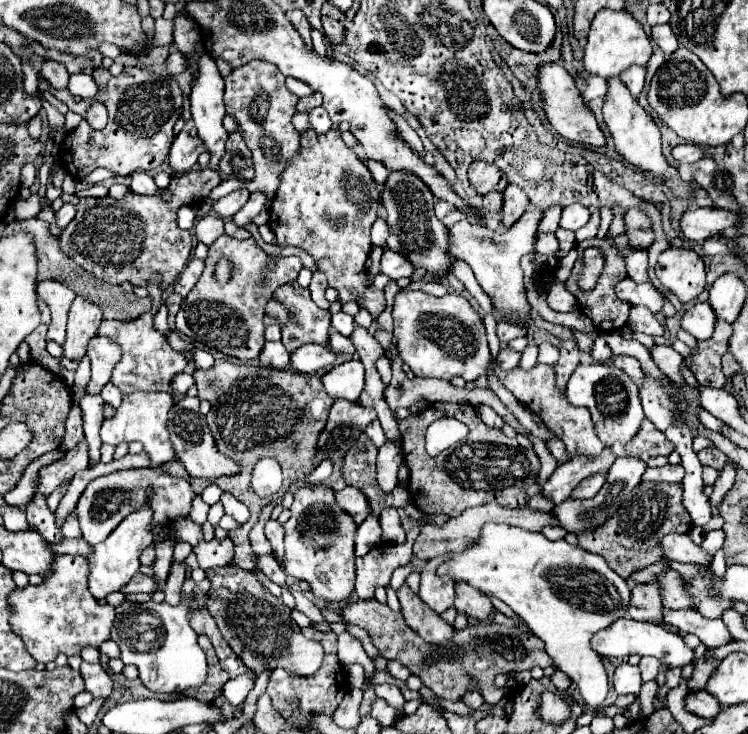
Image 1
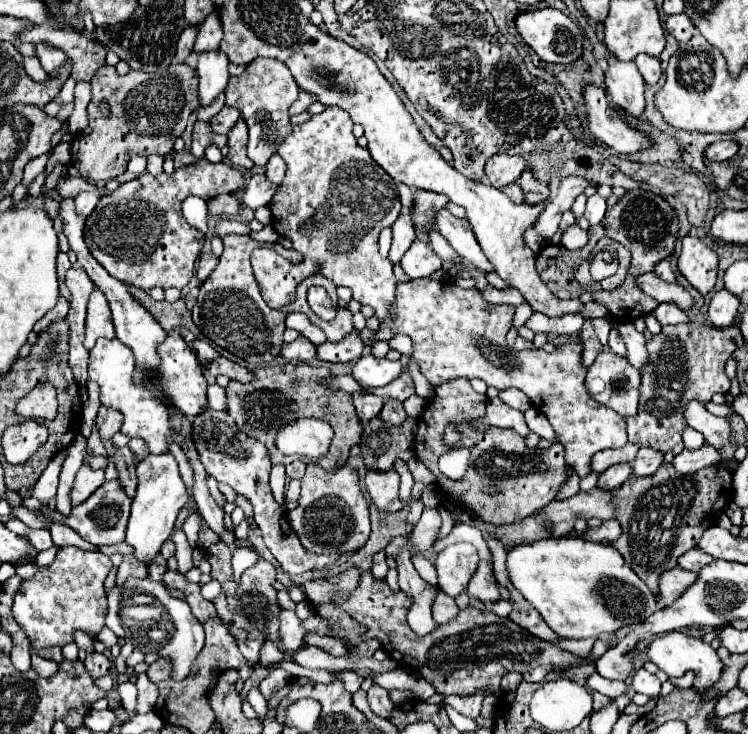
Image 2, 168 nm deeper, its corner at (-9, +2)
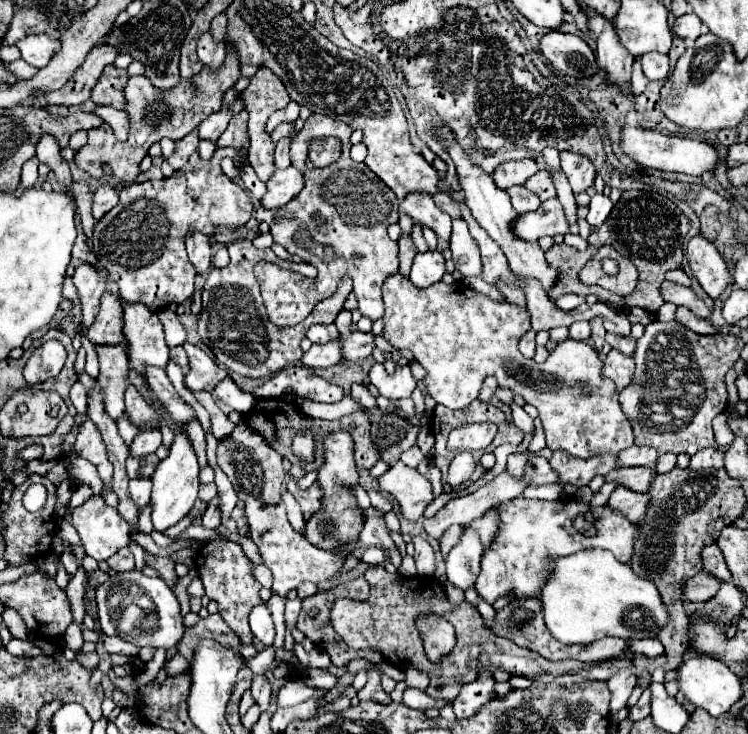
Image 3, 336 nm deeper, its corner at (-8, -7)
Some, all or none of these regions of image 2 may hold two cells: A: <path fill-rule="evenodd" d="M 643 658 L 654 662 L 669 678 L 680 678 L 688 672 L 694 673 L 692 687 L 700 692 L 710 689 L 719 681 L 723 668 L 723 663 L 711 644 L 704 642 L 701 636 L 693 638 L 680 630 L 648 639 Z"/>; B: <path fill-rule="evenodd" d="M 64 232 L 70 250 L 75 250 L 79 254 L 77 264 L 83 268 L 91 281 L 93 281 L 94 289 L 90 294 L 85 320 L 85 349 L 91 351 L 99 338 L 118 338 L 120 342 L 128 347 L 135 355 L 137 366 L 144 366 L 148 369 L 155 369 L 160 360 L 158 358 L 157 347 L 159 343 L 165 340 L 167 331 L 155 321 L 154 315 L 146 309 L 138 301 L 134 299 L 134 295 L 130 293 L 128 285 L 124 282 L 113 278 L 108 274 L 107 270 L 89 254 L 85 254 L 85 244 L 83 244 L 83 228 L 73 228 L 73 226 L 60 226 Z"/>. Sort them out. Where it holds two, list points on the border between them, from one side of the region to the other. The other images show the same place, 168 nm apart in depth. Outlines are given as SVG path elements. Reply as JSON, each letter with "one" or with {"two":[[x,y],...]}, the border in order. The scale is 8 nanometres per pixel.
{"A":"one","B":{"two":[[94,287],[102,293],[107,302],[116,336]]}}

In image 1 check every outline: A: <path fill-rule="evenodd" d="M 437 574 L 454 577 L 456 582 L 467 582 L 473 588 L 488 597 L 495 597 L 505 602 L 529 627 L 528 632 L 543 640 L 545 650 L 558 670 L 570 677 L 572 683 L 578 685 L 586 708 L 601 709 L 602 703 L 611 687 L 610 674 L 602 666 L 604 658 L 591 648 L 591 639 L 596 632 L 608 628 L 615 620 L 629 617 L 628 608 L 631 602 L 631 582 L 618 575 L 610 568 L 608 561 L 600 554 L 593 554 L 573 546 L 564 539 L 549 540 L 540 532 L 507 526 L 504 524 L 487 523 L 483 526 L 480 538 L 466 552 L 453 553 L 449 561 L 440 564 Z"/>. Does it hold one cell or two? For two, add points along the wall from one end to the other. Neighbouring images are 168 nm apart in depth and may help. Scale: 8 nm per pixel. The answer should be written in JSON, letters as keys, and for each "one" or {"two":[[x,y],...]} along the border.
{"A":"one"}

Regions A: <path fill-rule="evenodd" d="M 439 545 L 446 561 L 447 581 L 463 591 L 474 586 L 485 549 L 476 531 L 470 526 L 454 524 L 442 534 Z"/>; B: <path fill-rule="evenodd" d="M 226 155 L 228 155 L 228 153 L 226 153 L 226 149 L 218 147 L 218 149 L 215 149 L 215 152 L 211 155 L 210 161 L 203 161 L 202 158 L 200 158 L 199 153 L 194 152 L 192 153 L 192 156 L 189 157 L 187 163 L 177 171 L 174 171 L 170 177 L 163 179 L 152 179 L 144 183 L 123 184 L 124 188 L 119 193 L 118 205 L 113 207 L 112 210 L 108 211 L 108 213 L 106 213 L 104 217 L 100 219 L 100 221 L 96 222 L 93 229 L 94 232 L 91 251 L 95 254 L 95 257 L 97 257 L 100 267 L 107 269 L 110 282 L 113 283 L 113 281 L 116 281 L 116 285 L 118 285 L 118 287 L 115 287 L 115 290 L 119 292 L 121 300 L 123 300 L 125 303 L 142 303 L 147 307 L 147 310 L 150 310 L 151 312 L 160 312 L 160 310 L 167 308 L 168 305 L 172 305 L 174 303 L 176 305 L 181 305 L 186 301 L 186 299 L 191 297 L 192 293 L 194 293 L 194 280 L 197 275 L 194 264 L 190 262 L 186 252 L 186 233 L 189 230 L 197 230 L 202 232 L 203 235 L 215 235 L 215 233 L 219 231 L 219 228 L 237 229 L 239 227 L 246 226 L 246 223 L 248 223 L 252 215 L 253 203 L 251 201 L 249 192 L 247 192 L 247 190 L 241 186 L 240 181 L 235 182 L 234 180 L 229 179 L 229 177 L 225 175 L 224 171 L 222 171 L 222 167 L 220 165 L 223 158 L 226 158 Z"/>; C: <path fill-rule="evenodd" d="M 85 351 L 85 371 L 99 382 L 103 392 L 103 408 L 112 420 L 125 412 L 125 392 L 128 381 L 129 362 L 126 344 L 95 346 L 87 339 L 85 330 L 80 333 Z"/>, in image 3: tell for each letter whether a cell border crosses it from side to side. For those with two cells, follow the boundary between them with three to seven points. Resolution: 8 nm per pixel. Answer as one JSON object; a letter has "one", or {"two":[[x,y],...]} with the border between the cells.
{"A":{"two":[[463,526],[459,540],[445,558]]},"B":"one","C":{"two":[[94,345],[93,348],[98,361],[96,378]]}}

